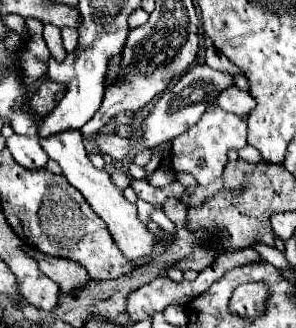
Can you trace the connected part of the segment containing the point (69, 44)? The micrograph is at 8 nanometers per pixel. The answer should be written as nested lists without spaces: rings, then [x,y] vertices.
[[[61,29],[63,35],[63,47],[67,53],[71,53],[77,47],[77,29]]]

